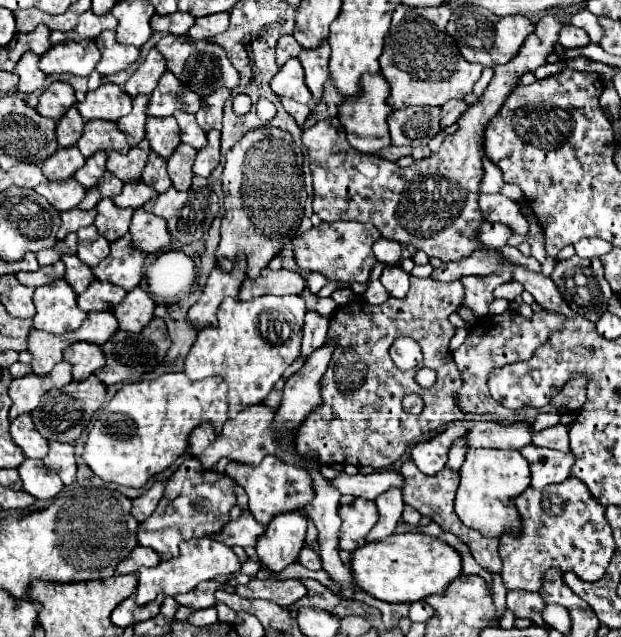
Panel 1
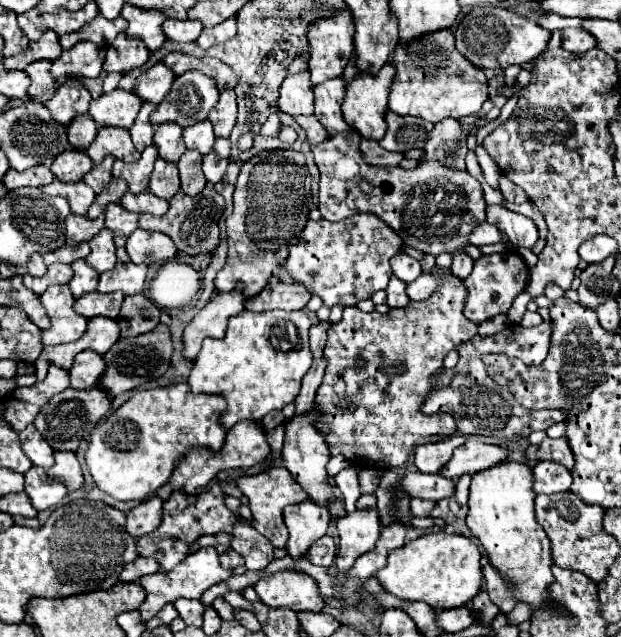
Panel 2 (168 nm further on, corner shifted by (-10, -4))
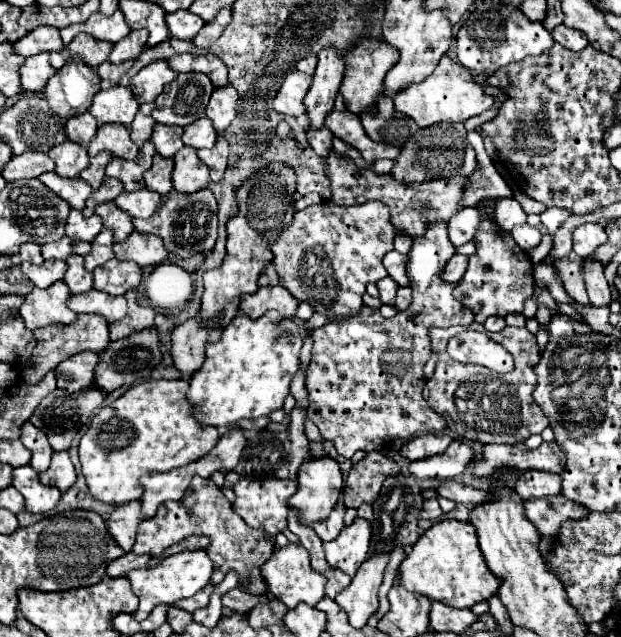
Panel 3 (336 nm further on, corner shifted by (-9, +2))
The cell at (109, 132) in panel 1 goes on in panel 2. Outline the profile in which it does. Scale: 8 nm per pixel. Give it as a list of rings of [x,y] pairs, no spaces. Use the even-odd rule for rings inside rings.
[[[102,127],[86,153],[94,163],[100,163],[106,155],[122,159],[126,163],[134,163],[136,159],[140,159],[140,153],[132,143],[130,133],[118,127]]]

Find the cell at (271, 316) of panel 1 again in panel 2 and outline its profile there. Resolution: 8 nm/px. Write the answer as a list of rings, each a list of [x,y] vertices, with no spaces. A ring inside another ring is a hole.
[[[242,311],[228,319],[224,339],[204,339],[194,361],[188,385],[194,393],[220,393],[228,401],[222,425],[230,429],[240,419],[260,421],[266,413],[282,409],[296,399],[300,381],[310,369],[312,353],[308,345],[308,329],[312,321],[306,311]]]

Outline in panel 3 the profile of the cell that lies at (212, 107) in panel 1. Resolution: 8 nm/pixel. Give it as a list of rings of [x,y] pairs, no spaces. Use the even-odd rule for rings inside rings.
[[[231,85],[215,89],[215,93],[211,95],[211,101],[205,109],[205,115],[211,119],[217,133],[223,133],[231,125],[231,121],[235,119],[237,99],[239,99],[239,95]]]

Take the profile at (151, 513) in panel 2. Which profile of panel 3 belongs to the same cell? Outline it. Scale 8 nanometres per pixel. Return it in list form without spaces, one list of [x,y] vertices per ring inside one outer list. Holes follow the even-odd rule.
[[[131,501],[131,505],[117,507],[109,519],[107,519],[107,531],[115,537],[115,543],[121,545],[121,549],[127,553],[135,545],[137,527],[141,517],[141,503]]]

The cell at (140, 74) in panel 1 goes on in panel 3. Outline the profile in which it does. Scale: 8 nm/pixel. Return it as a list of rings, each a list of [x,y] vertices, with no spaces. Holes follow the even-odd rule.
[[[153,61],[131,79],[131,91],[139,103],[151,103],[175,77],[177,71],[173,71],[167,61]]]

